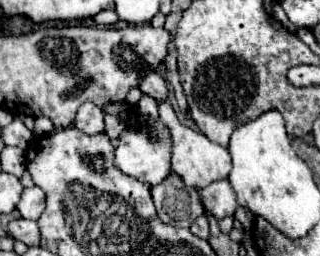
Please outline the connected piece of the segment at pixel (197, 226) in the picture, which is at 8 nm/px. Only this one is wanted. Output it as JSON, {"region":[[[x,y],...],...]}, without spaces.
{"region":[[[203,215],[193,221],[191,233],[197,235],[197,237],[201,237],[201,239],[209,239],[209,223],[207,223],[207,219]]]}

